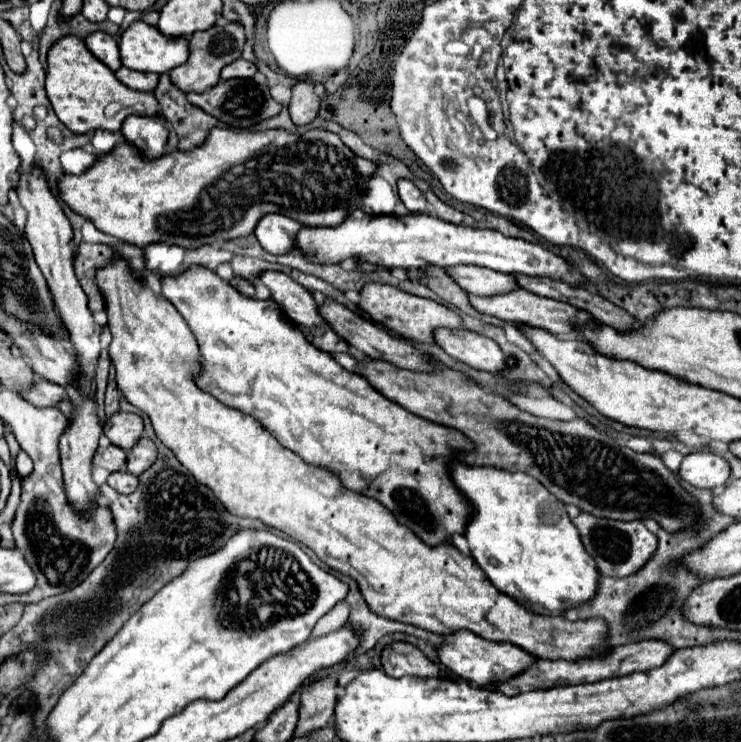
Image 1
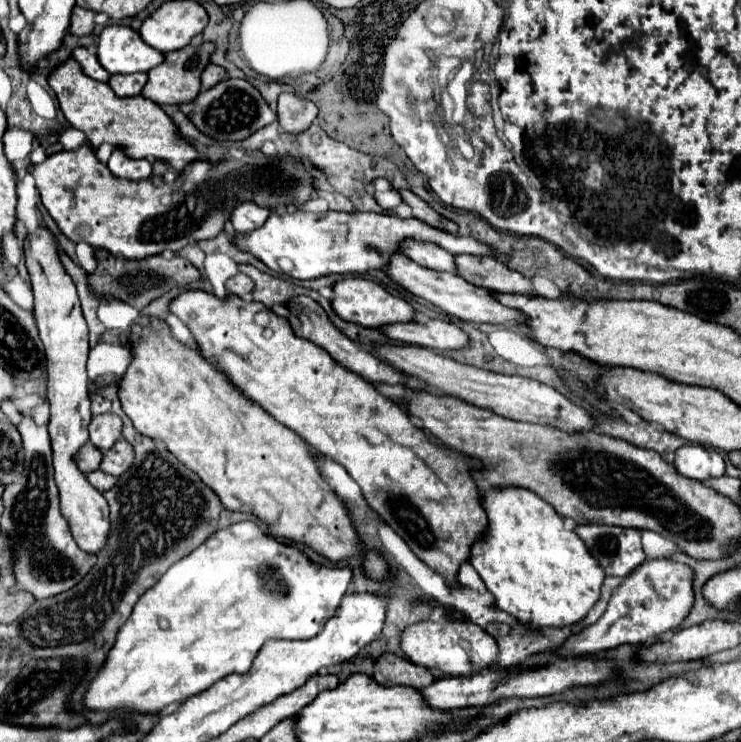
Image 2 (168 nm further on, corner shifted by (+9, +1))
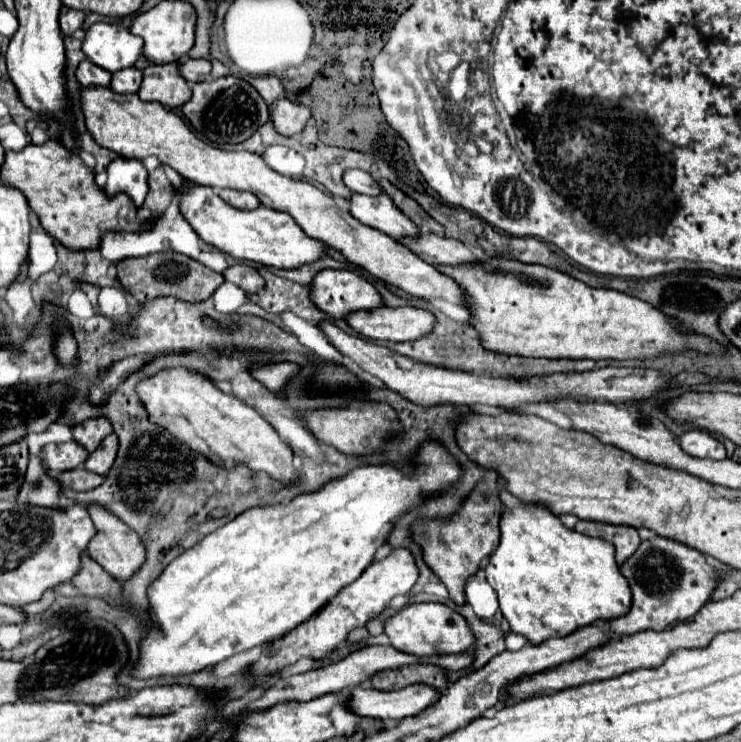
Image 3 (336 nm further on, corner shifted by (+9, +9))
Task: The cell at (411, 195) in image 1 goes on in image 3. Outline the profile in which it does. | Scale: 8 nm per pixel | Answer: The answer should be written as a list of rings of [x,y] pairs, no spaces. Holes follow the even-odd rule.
[[[349,169],[343,173],[343,183],[353,191],[361,195],[381,195],[379,183],[367,173],[359,169]]]

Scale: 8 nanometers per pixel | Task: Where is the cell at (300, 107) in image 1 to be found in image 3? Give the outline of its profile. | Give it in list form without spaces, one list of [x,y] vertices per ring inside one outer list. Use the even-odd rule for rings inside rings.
[[[289,99],[273,101],[269,107],[269,113],[271,113],[271,121],[275,125],[275,131],[283,137],[293,137],[293,135],[301,133],[313,115],[309,107],[305,107],[301,103],[293,103]]]

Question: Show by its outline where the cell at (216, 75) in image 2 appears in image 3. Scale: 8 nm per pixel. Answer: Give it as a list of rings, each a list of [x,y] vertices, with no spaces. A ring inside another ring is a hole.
[[[183,57],[179,63],[179,73],[183,79],[187,79],[189,83],[197,83],[197,81],[207,81],[209,79],[209,71],[211,71],[211,63],[207,59],[191,59],[191,57]]]

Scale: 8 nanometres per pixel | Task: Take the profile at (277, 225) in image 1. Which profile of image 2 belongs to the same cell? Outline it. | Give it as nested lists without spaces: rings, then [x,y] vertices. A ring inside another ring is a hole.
[[[243,203],[243,207],[237,207],[233,211],[231,223],[235,225],[235,229],[239,233],[251,233],[257,227],[263,227],[263,223],[267,221],[271,213],[263,207],[255,207],[255,203]]]

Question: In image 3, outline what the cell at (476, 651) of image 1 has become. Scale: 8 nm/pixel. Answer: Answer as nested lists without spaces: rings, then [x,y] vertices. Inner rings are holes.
[[[413,603],[399,609],[393,617],[385,621],[383,633],[389,637],[391,645],[399,651],[413,655],[443,655],[443,653],[463,653],[473,647],[475,637],[467,621],[443,603]]]

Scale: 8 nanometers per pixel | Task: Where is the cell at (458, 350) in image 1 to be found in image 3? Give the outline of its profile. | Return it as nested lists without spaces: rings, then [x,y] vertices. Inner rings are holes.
[[[377,307],[371,311],[353,311],[345,315],[347,325],[365,339],[373,341],[413,341],[431,331],[433,313],[415,307]]]

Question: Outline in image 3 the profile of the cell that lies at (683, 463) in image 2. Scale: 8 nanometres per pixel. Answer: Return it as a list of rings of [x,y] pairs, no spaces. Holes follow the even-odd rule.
[[[691,429],[685,431],[681,437],[681,447],[683,451],[687,451],[689,455],[695,457],[709,457],[709,459],[725,459],[725,445],[721,441],[717,441],[711,433],[703,431],[703,429]]]

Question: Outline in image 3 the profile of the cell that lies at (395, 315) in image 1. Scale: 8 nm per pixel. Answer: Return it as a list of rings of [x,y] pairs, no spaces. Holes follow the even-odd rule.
[[[337,269],[319,271],[311,283],[309,295],[313,305],[333,319],[341,319],[351,311],[383,305],[381,295],[367,279]]]

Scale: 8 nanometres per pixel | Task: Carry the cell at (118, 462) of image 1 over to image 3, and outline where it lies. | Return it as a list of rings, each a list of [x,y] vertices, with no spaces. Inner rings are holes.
[[[75,441],[67,443],[49,443],[41,451],[41,461],[51,471],[67,471],[75,467],[83,467],[83,459],[87,459],[87,451],[79,447]]]

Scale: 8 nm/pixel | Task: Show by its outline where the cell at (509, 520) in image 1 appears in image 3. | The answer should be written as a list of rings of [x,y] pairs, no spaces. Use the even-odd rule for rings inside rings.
[[[527,505],[527,509],[509,509],[503,513],[501,517],[501,543],[499,547],[495,549],[495,553],[489,557],[489,565],[485,567],[485,573],[487,573],[487,581],[489,585],[495,589],[497,593],[497,599],[499,599],[499,607],[501,607],[501,613],[503,617],[507,619],[509,623],[509,629],[517,635],[523,635],[531,645],[539,645],[551,637],[567,637],[571,635],[573,631],[577,631],[579,627],[587,627],[595,621],[611,621],[611,619],[617,619],[617,617],[623,617],[629,613],[631,609],[631,591],[629,591],[629,585],[625,581],[625,577],[621,575],[617,563],[615,563],[615,547],[611,547],[611,543],[603,541],[603,539],[593,539],[593,537],[587,537],[587,535],[579,535],[577,531],[573,529],[567,529],[559,517],[555,517],[551,511],[547,511],[545,507],[539,507],[539,505]]]

